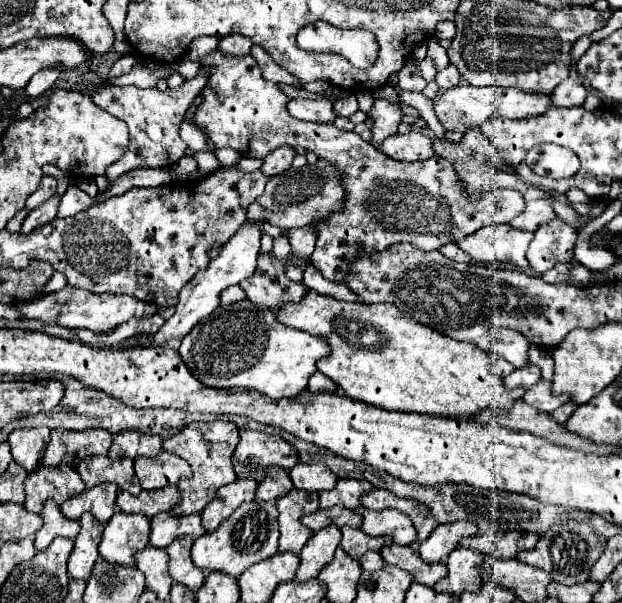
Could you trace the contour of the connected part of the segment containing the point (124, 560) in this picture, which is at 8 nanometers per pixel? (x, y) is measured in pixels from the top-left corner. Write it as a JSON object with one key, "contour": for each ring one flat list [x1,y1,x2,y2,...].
{"contour":[[114,512,104,528,100,556,108,562,134,566,134,554,148,546,150,520,142,514]]}

